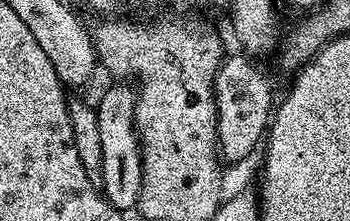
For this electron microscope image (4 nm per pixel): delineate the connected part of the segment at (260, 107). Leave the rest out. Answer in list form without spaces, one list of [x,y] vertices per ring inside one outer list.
[[[237,51],[234,57],[226,56],[215,75],[213,94],[217,108],[217,151],[222,162],[237,165],[262,144],[275,109],[273,81],[265,74],[260,60]]]

